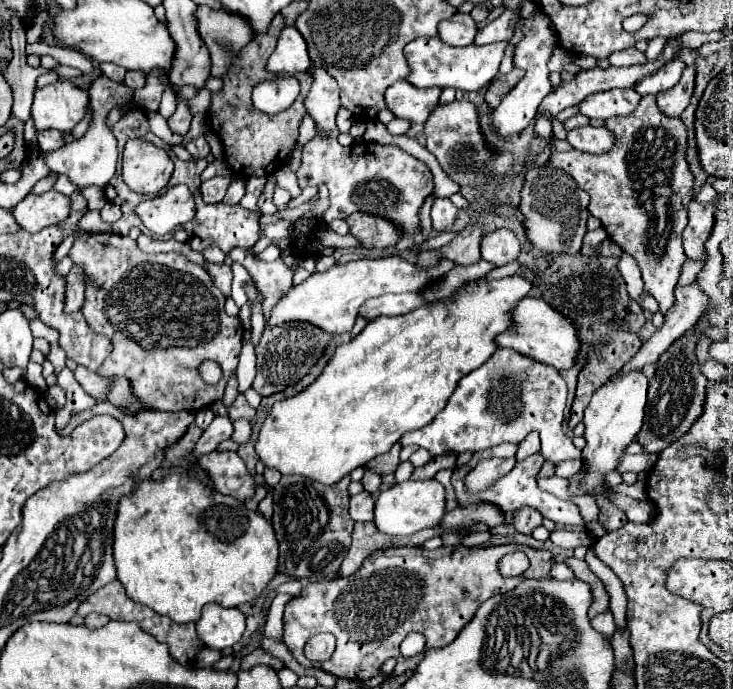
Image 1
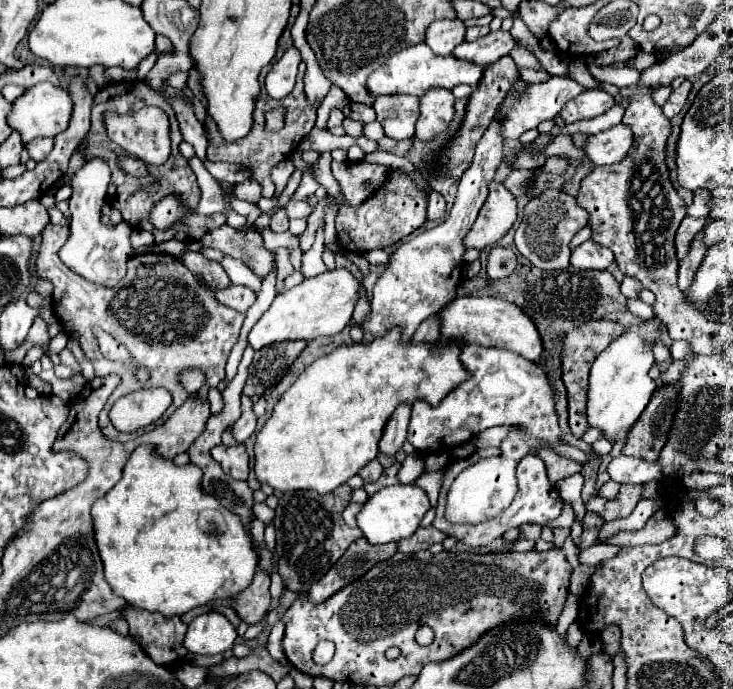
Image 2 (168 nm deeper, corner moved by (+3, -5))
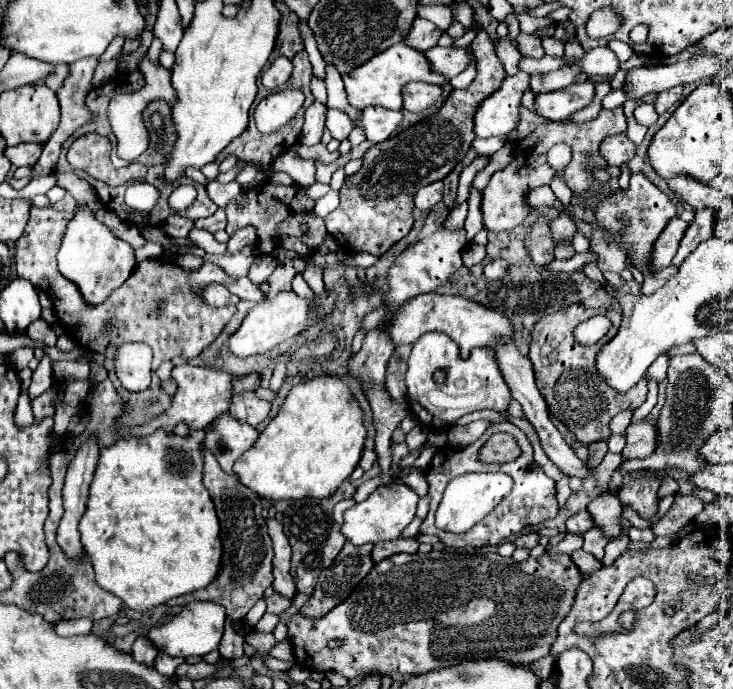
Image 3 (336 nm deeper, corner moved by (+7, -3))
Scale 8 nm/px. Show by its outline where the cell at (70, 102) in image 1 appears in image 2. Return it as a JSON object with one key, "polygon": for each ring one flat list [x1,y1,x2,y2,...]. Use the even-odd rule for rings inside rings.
{"polygon":[[40,82,28,88,20,98,12,102,12,112,8,114,8,126,20,134,22,144,28,144,34,138,54,138,56,134,64,132,68,128,70,114,72,114,72,100,68,92,52,86,50,82]]}

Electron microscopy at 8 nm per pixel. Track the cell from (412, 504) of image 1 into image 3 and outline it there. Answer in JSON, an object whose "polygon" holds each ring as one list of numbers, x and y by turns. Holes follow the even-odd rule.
{"polygon":[[400,482,384,484,376,488,364,502,358,502,350,510,344,512,342,534,356,546,376,544,380,540,396,540,400,538,402,530,412,522,416,514,416,504,418,504,418,494,410,486,400,484]]}

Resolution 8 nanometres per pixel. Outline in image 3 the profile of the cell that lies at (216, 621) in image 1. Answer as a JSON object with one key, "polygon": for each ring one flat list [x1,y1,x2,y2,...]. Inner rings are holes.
{"polygon":[[190,602,168,624,164,624,160,628,152,628,148,632,148,638,152,640,152,644,156,648,160,648,162,652,166,652,170,656,184,656,184,658,204,656,204,654,218,648,220,638,224,634,224,620,226,620,226,612,224,612,224,608,220,604]]}

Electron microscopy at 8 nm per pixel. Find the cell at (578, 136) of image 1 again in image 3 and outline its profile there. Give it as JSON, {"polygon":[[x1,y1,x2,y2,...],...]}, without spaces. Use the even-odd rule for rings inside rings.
{"polygon":[[622,132,622,134,614,134,614,136,604,138,604,142,600,144,600,154,610,166,620,166,636,154,636,146]]}

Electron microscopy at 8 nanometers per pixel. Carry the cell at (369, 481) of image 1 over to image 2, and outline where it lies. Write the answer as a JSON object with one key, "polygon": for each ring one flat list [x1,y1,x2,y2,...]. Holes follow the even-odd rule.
{"polygon":[[372,460,372,462,368,462,358,474,360,474,360,478,362,478,364,482,374,482,374,480,378,480,378,476,382,474,382,466,380,466,378,460]]}

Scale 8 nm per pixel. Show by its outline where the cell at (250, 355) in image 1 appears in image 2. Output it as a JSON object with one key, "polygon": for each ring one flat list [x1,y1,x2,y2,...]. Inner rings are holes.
{"polygon":[[242,396,242,416,236,420,236,424,232,424,232,432,234,432,234,438,238,442,246,442,252,432,256,430,256,414,252,410,252,400]]}

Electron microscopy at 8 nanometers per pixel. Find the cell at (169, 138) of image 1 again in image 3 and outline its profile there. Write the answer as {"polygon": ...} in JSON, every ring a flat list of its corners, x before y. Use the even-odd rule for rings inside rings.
{"polygon":[[208,182,206,184,208,196,210,200,218,206,218,208,226,208,238,194,240,194,240,184,238,182,230,182,230,184,220,184,220,182]]}

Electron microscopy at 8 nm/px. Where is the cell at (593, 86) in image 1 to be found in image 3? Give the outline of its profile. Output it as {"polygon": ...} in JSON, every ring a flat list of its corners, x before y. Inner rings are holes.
{"polygon":[[518,72,516,76,506,76,502,86,480,104,480,110,476,112,474,118,474,132,478,138,490,138,490,136,500,136,500,134,510,134,516,130,520,122,520,106,522,106,522,96,524,92,530,90,530,76,526,72]]}

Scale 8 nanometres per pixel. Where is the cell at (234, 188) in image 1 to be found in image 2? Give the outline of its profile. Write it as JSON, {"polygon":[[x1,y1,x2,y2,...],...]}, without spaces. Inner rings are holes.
{"polygon":[[248,180,248,182,236,184,236,192,234,192,234,194,236,194,236,198,240,198,240,200,258,204,258,200,262,198,262,188,260,188,260,184,256,184,256,180]]}

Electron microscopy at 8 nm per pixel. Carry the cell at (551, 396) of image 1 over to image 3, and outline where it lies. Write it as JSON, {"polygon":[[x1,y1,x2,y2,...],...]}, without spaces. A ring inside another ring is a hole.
{"polygon":[[424,334,418,342,414,342,408,360,406,386,412,414,428,428,448,428,464,414,482,408,504,412,512,402,510,388,496,360,496,352,492,348,474,348,464,358,456,342,452,342,446,334],[438,368,444,368,448,374,444,384,434,384,432,380,432,374]]}

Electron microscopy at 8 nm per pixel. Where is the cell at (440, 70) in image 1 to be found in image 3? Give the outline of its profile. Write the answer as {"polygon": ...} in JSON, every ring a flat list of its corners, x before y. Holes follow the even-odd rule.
{"polygon":[[404,42,390,46,388,50,380,52,376,58,370,58,368,64,358,66,352,74,344,76,342,80,344,80,346,92,348,92,348,102,358,110,364,110,368,106,384,106,390,110,400,110,402,108,402,88,412,80,430,82,430,84,438,84,438,86,448,84,448,80,432,68,432,64,424,56,424,52,410,48]]}

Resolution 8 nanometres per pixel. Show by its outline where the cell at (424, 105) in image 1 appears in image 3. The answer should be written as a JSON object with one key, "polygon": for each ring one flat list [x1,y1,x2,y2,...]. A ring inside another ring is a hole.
{"polygon":[[368,106,362,112,362,128,370,142,384,142,388,140,396,128,402,124,400,110,388,110,382,106]]}

